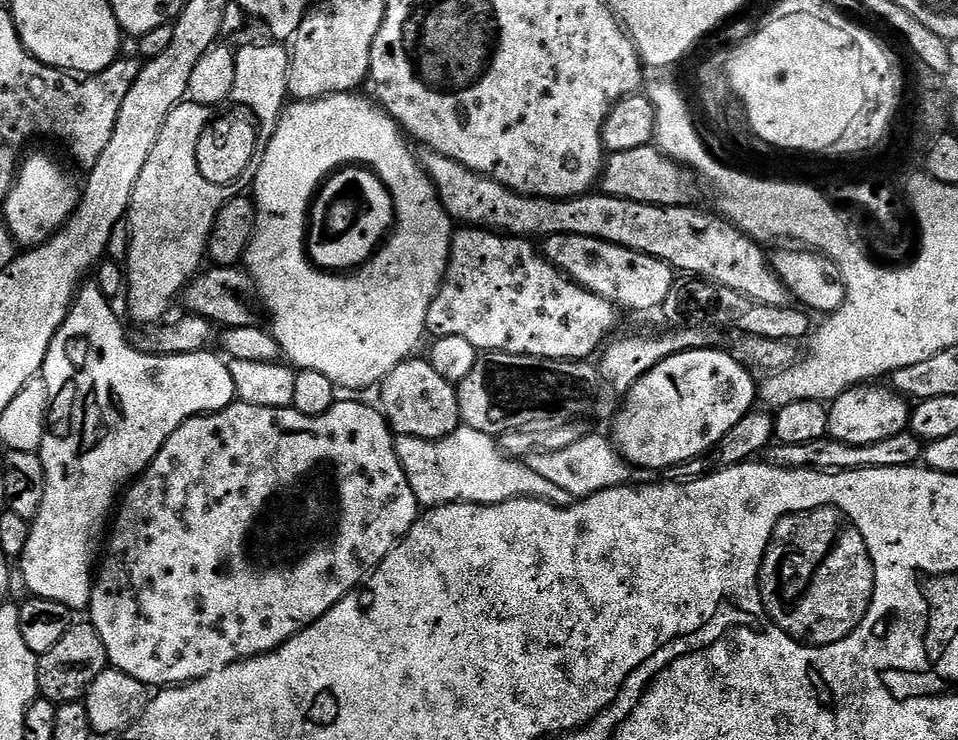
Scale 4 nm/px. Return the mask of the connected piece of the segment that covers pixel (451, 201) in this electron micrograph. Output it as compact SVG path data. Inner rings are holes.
M429 151L427 155L422 160L424 170L440 196L440 205L455 223L457 220L457 225L521 238L586 234L586 238L598 238L650 254L666 261L677 273L713 280L759 304L786 308L793 303L788 287L776 276L769 257L760 249L763 247L719 214L699 212L696 206L663 208L603 194L578 196L575 200L520 196L491 176L480 176L442 154Z

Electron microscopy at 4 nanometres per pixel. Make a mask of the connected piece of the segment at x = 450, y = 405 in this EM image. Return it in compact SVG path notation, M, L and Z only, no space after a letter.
M427 359L404 360L379 385L380 404L388 427L397 437L413 436L416 440L427 442L441 440L461 427L460 407L456 397L457 385L446 382L434 371Z

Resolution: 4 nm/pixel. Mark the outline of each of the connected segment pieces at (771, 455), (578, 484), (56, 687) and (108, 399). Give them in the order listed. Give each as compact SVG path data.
M905 430L874 444L843 444L840 440L825 438L806 442L802 446L777 443L766 452L767 463L777 464L779 468L811 468L814 472L853 472L859 468L910 468L921 463L925 445L910 430Z
M592 432L563 450L530 455L524 461L530 470L556 483L576 500L593 496L604 489L625 487L633 481L631 478L634 475L632 465L617 452L615 445L606 436L604 438Z
M74 622L52 649L38 657L38 693L57 706L75 700L83 701L94 678L98 678L98 674L102 674L102 670L107 667L106 646L102 646L102 638L98 638L96 627L90 622Z
M85 283L76 293L68 317L54 334L50 350L46 350L42 378L48 391L48 425L38 449L46 486L42 506L30 521L26 550L18 560L18 568L20 564L24 571L24 584L33 597L62 602L76 614L92 603L96 539L105 535L104 519L108 511L110 516L117 507L121 493L151 466L178 426L196 416L226 410L238 400L232 369L223 355L215 356L212 350L177 356L139 352L128 345L124 328L111 306L95 283Z

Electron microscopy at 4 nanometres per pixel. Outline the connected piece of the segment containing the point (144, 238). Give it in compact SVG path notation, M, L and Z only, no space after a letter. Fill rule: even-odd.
M202 103L179 104L170 114L170 118L166 118L166 126L162 126L162 134L158 134L154 150L150 150L150 159L146 162L146 166L142 166L142 174L138 174L138 186L134 186L134 194L126 217L128 225L126 298L128 296L129 314L140 324L159 325L161 323L159 320L171 310L172 299L175 296L177 299L196 279L202 268L200 263L205 263L206 260L210 230L224 205L226 194L220 192L220 188L211 188L209 184L204 184L192 160L192 152L196 149L196 136L200 136L204 120L208 120L208 112L203 112Z

